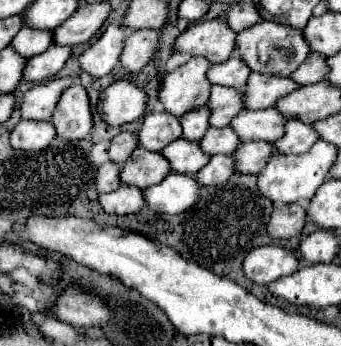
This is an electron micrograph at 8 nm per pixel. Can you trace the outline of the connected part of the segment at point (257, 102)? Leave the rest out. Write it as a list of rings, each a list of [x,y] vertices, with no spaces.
[[[252,72],[246,80],[244,90],[244,108],[246,110],[260,110],[260,108],[272,108],[278,98],[290,94],[296,86],[290,78],[280,76],[264,76]]]

